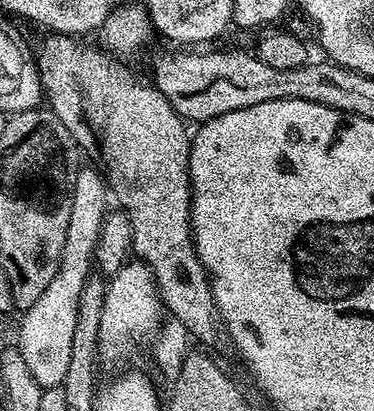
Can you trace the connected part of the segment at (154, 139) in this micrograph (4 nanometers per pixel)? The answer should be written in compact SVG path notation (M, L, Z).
M49 34L44 37L46 40L42 42L38 48L35 48L35 59L37 62L37 72L41 76L41 91L44 99L47 101L49 111L53 112L59 118L59 122L63 122L63 126L67 126L67 130L71 134L71 138L77 143L78 149L82 153L85 152L103 169L104 175L107 177L108 187L117 195L116 207L120 211L127 214L127 218L131 218L131 230L133 231L133 251L132 255L136 257L140 263L147 265L153 272L153 278L157 282L157 294L161 297L164 311L168 313L172 319L178 320L189 332L190 337L194 341L202 340L205 344L217 344L221 340L221 332L223 336L223 321L217 311L217 303L213 300L213 291L209 285L209 274L205 267L201 265L201 260L197 256L197 245L193 243L193 226L191 223L191 189L189 187L189 145L191 143L191 132L186 121L178 116L177 111L167 102L167 98L163 98L163 94L158 88L150 86L148 83L140 84L127 69L124 68L122 61L117 59L110 53L102 50L100 47L92 48L89 44L84 44L84 39L75 36L58 36Z

